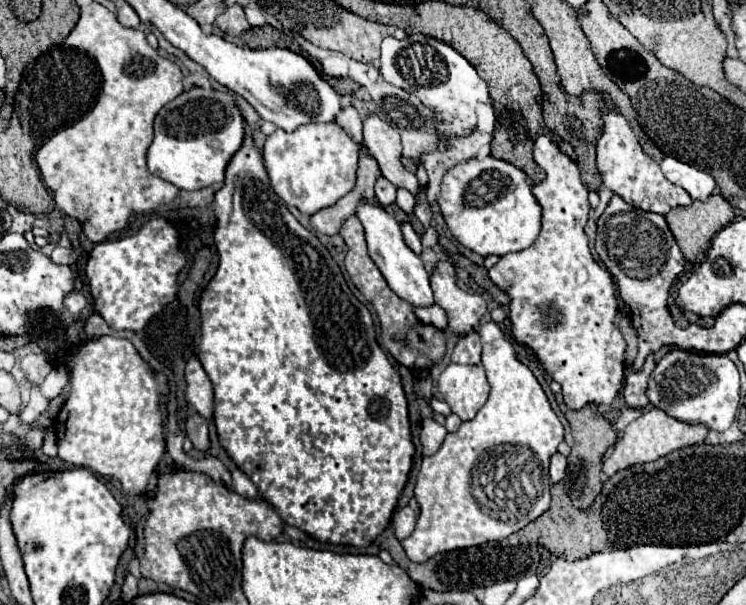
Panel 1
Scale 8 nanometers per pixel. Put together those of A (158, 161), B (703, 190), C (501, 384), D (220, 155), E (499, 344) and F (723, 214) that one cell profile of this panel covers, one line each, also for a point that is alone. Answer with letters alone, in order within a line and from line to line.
A D
B
C E
F

